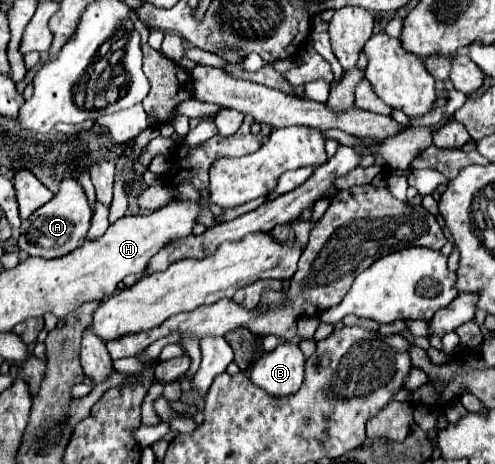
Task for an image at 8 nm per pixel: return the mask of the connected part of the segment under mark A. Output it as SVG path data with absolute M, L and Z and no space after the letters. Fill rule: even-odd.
M64 178L56 196L44 206L40 206L26 222L22 222L18 246L28 256L42 256L42 258L64 256L84 242L86 232L90 228L90 218L92 218L92 208L86 200L84 188L78 184L78 180Z

